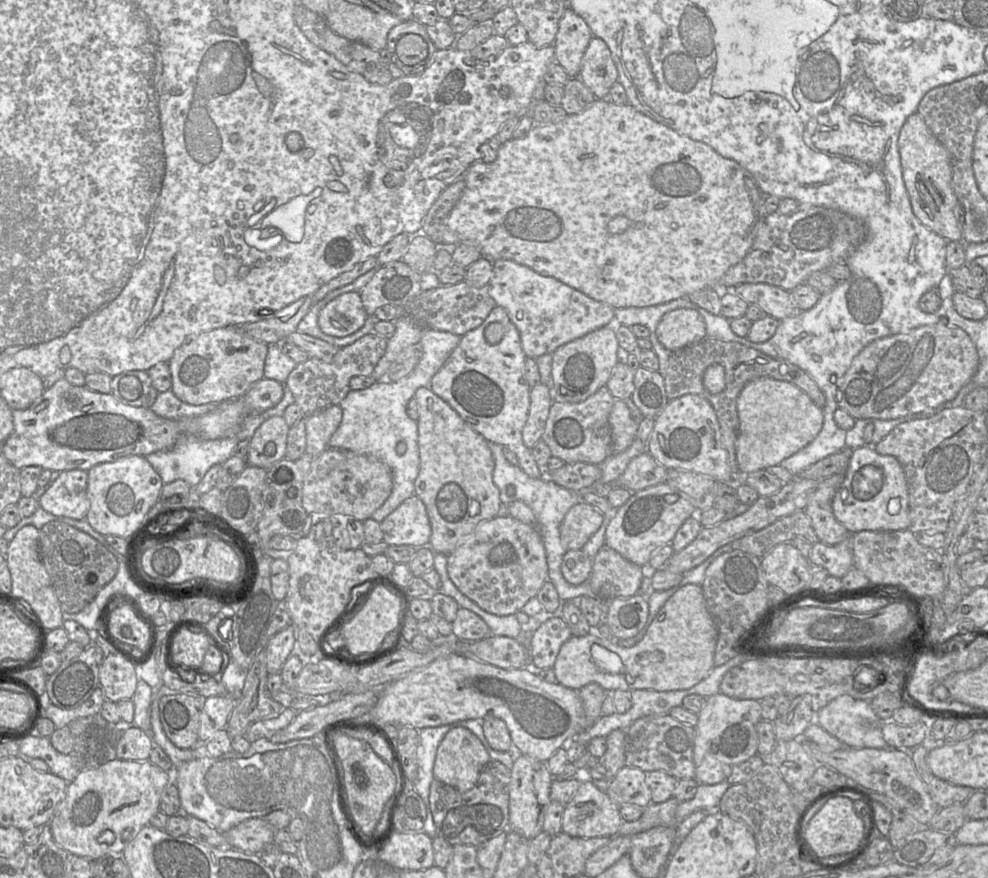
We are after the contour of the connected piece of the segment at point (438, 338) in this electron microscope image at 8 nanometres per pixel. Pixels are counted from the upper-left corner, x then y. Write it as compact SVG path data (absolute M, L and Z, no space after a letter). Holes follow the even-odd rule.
M423 329L419 347L422 351L420 361L414 370L400 380L375 381L362 390L350 390L339 403L342 409L342 421L329 440L328 447L346 449L352 452L372 456L387 464L393 476L393 486L385 502L372 514L371 518L381 522L404 500L415 494L415 480L420 469L418 446L418 424L407 412L407 404L420 387L429 387L433 376L442 368L452 351L459 344L461 336L434 330ZM399 442L406 444L405 453L399 455L396 447Z

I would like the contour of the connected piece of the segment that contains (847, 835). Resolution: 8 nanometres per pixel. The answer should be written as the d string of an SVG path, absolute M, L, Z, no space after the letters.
M848 797L829 799L806 825L805 836L817 855L827 857L853 850L860 842L864 822Z

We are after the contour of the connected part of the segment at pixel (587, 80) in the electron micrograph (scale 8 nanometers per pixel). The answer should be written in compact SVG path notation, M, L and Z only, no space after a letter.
M592 37L581 61L578 78L596 99L608 99L611 87L618 81L618 71L607 44Z

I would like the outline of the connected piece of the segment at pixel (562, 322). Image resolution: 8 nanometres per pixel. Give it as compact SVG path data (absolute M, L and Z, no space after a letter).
M499 259L492 262L489 293L496 305L507 311L516 326L526 357L536 359L553 354L558 347L572 340L596 329L614 326L614 308L610 305L512 260Z

